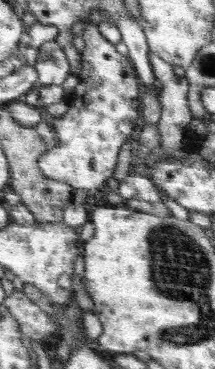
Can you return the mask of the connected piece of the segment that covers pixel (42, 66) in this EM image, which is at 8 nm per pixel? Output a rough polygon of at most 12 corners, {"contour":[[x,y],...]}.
{"contour":[[55,38],[41,44],[34,66],[43,85],[61,85],[71,74]]}

